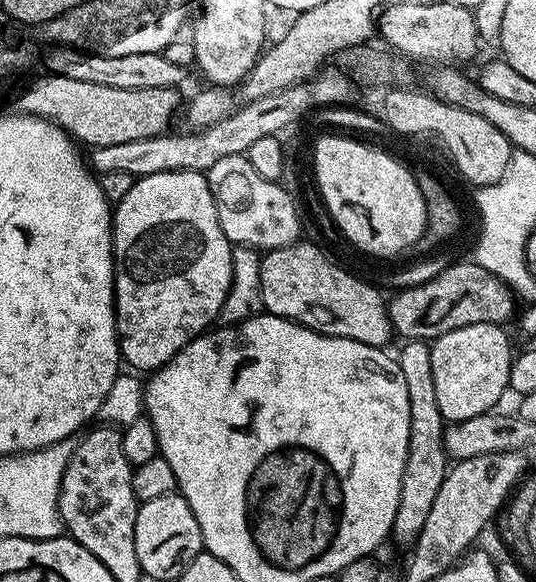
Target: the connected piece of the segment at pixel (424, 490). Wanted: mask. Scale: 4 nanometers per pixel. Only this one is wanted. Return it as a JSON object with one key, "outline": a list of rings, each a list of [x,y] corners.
{"outline":[[[406,340],[403,348],[396,352],[400,374],[404,374],[404,386],[408,389],[408,418],[410,437],[408,438],[408,458],[404,462],[404,478],[400,486],[400,506],[396,506],[393,539],[406,546],[413,545],[424,521],[436,502],[436,494],[444,482],[448,471],[448,457],[444,446],[444,434],[448,422],[440,414],[436,403],[436,385],[432,379],[432,354],[430,344],[424,340]]]}

